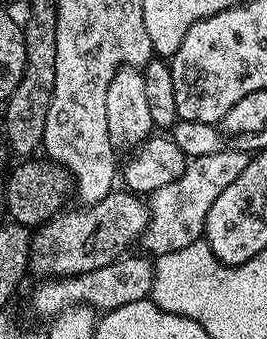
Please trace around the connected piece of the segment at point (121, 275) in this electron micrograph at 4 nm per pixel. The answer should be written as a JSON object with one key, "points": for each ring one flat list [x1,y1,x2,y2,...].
{"points":[[122,256,95,272,80,274,74,278,41,280,33,290,33,310,37,314,54,316,71,305,92,306,97,312,123,308,123,304,143,302,150,297,153,288,153,262,148,257]]}

